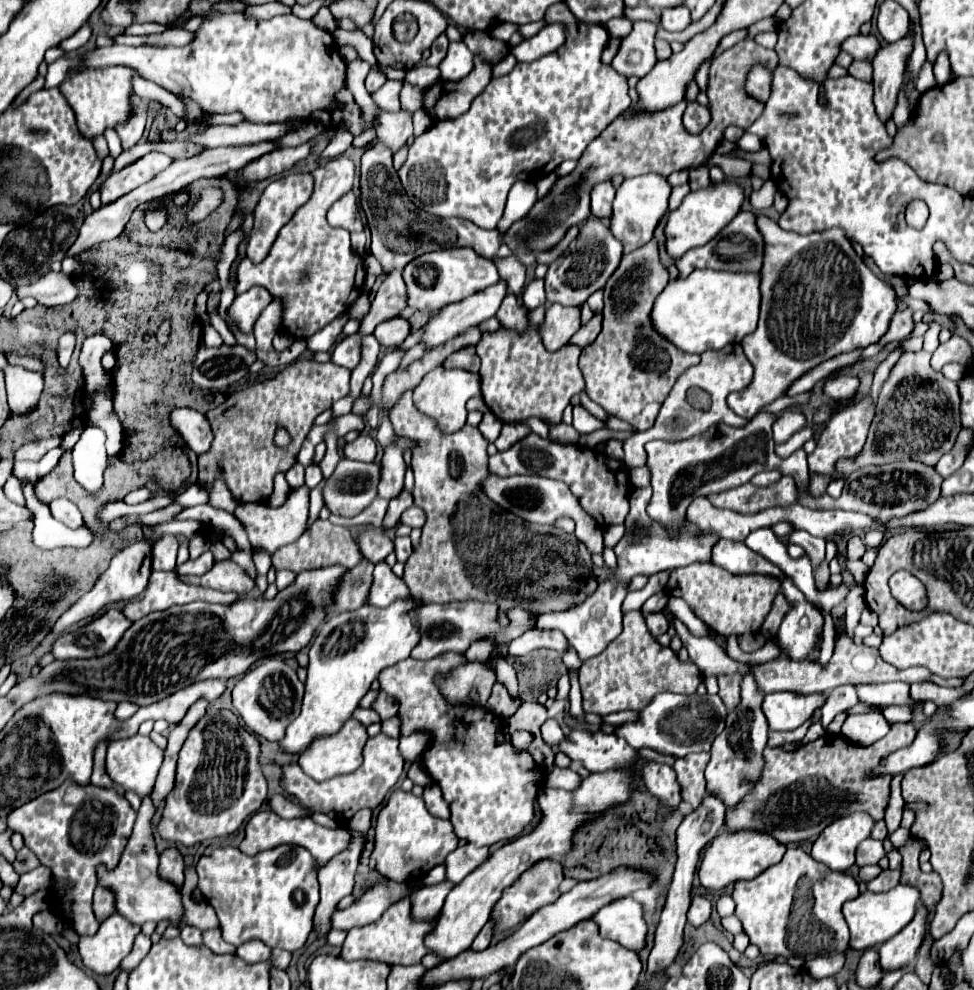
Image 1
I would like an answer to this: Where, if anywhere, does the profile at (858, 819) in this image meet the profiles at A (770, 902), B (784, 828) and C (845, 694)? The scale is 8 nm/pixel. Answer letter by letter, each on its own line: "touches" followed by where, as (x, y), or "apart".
A: touches (827, 866)
B: touches (846, 816)
C: apart

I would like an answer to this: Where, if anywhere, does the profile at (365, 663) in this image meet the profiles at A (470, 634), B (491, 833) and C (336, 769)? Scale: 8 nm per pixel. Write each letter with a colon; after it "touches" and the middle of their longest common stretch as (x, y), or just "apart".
A: touches (416, 625)
B: touches (393, 665)
C: touches (325, 735)

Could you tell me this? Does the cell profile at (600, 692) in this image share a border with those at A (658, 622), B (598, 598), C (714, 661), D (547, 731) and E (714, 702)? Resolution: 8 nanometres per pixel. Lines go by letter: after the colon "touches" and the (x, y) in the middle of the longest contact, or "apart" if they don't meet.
A: touches (648, 628)
B: touches (609, 643)
C: touches (698, 667)
D: apart
E: touches (666, 692)

